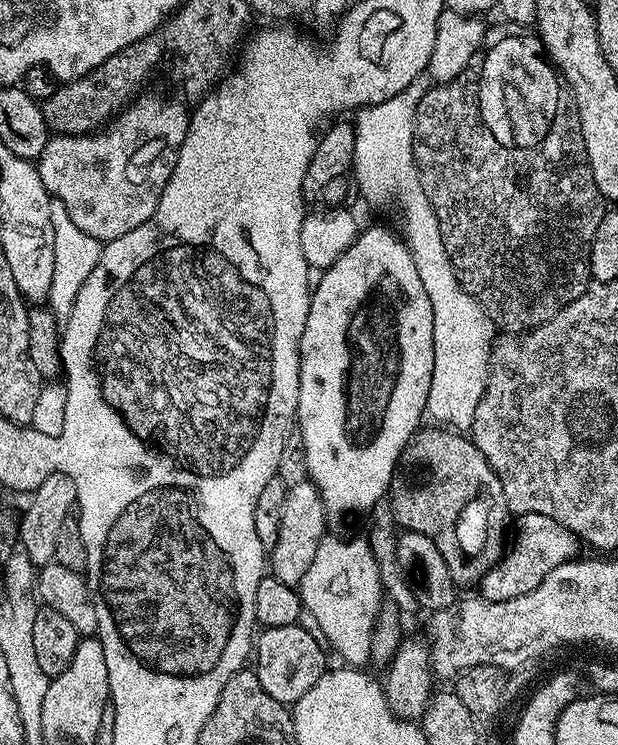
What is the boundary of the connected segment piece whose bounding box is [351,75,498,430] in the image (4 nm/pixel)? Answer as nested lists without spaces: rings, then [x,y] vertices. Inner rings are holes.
[[[419,76],[406,90],[394,94],[394,98],[368,104],[355,113],[356,141],[351,171],[354,176],[356,172],[356,184],[366,203],[376,208],[392,203],[400,211],[400,224],[404,227],[402,239],[414,258],[414,266],[418,266],[418,278],[422,278],[422,287],[434,310],[434,374],[430,378],[427,415],[441,425],[468,430],[486,390],[488,363],[498,329],[484,307],[458,282],[442,242],[438,218],[430,206],[430,198],[422,190],[416,169],[412,149],[416,103],[428,93],[429,87],[429,77]]]

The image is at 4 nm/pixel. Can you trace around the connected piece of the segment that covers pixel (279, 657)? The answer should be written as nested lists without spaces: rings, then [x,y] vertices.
[[[299,623],[286,626],[265,627],[254,640],[254,671],[258,682],[262,682],[262,690],[270,694],[280,704],[291,706],[296,703],[318,678],[326,671],[324,664],[325,645],[319,640],[310,638]]]

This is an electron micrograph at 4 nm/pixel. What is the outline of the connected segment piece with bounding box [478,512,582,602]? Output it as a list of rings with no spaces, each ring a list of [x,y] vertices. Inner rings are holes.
[[[519,513],[514,520],[516,537],[511,537],[510,547],[500,559],[489,568],[478,585],[479,595],[488,602],[506,602],[522,594],[530,594],[546,578],[550,570],[568,560],[577,559],[579,548],[582,548],[580,537],[572,533],[571,528],[558,523],[546,514]],[[512,548],[512,549],[511,549]]]

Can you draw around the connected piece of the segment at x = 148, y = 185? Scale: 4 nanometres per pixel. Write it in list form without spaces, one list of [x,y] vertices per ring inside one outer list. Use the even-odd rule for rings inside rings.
[[[148,95],[135,97],[116,113],[111,122],[87,136],[53,135],[36,164],[48,195],[55,203],[66,206],[66,214],[70,214],[74,226],[78,226],[82,234],[90,234],[95,240],[107,242],[122,238],[122,234],[130,234],[130,230],[147,222],[162,198],[162,190],[166,190],[166,182],[170,182],[170,174],[174,174],[180,147],[188,133],[190,112],[176,100]]]

